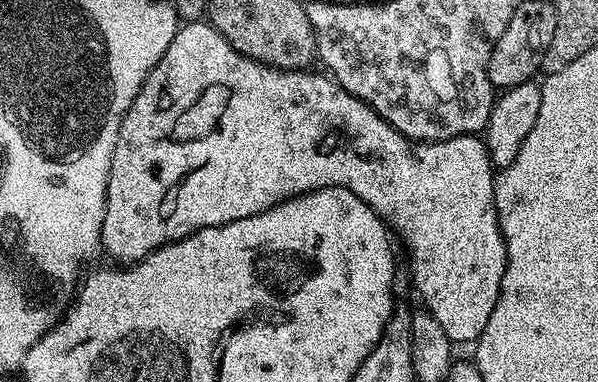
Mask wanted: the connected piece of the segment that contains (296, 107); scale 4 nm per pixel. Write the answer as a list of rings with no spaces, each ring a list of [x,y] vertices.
[[[186,21],[184,25],[178,29],[177,34],[171,40],[171,44],[167,48],[167,52],[163,52],[163,56],[159,60],[159,64],[155,64],[155,68],[149,71],[147,80],[143,84],[143,88],[139,88],[139,96],[135,96],[135,100],[131,104],[131,108],[127,108],[127,112],[121,121],[119,128],[119,140],[115,144],[115,156],[111,160],[111,172],[109,173],[109,183],[107,184],[107,196],[105,197],[105,215],[103,216],[103,228],[101,229],[101,244],[104,253],[110,254],[114,258],[114,263],[117,264],[132,264],[141,262],[145,259],[145,255],[151,250],[157,250],[161,246],[167,245],[169,242],[180,242],[182,238],[193,234],[197,230],[202,230],[208,226],[222,226],[223,224],[231,224],[235,220],[243,220],[247,216],[255,216],[259,212],[267,212],[271,208],[275,208],[279,203],[287,201],[288,198],[300,198],[303,194],[308,194],[311,190],[322,190],[328,186],[338,186],[339,188],[347,188],[351,192],[355,192],[355,196],[359,196],[359,200],[363,200],[369,205],[374,212],[384,221],[386,227],[394,235],[401,237],[401,242],[405,245],[405,250],[409,253],[409,270],[413,273],[413,286],[421,293],[424,309],[428,310],[431,316],[435,316],[435,320],[439,320],[439,324],[443,328],[443,332],[447,332],[449,341],[454,344],[460,342],[476,343],[480,338],[483,328],[487,328],[487,320],[491,316],[491,312],[495,308],[495,300],[501,291],[501,281],[503,280],[503,272],[505,271],[505,240],[501,237],[501,229],[497,226],[497,216],[493,208],[493,184],[495,181],[495,167],[489,161],[490,147],[484,146],[477,136],[462,136],[460,138],[443,138],[440,140],[410,140],[405,135],[399,133],[393,125],[385,118],[372,110],[366,102],[356,98],[351,92],[344,90],[339,83],[332,77],[326,76],[324,73],[313,74],[314,72],[306,72],[304,70],[278,70],[276,66],[264,66],[262,62],[251,60],[247,56],[243,56],[235,48],[231,48],[231,44],[227,44],[227,40],[223,40],[220,32],[213,27],[208,21]]]

